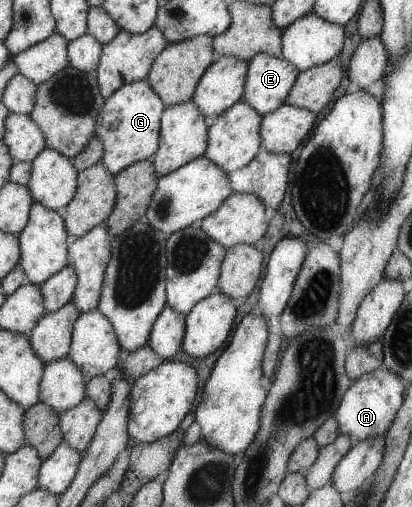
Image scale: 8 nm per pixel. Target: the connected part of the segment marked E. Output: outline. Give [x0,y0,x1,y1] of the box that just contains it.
[243,54,302,116]

